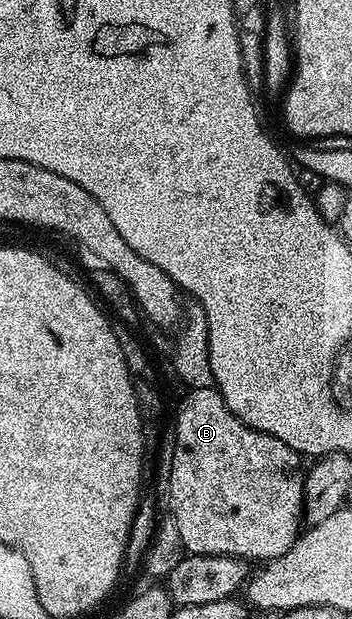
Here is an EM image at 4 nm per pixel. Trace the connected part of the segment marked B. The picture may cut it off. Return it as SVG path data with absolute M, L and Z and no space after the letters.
M215 386L193 387L187 392L188 396L180 403L180 408L176 411L176 436L172 439L172 468L168 471L168 508L167 510L174 517L178 525L178 534L182 537L182 545L185 552L190 555L229 555L239 559L249 561L267 561L277 559L286 553L294 545L302 531L302 520L304 517L304 476L305 472L300 471L302 456L290 449L286 441L278 441L270 433L262 433L258 429L248 427L226 405L226 401L220 396Z

